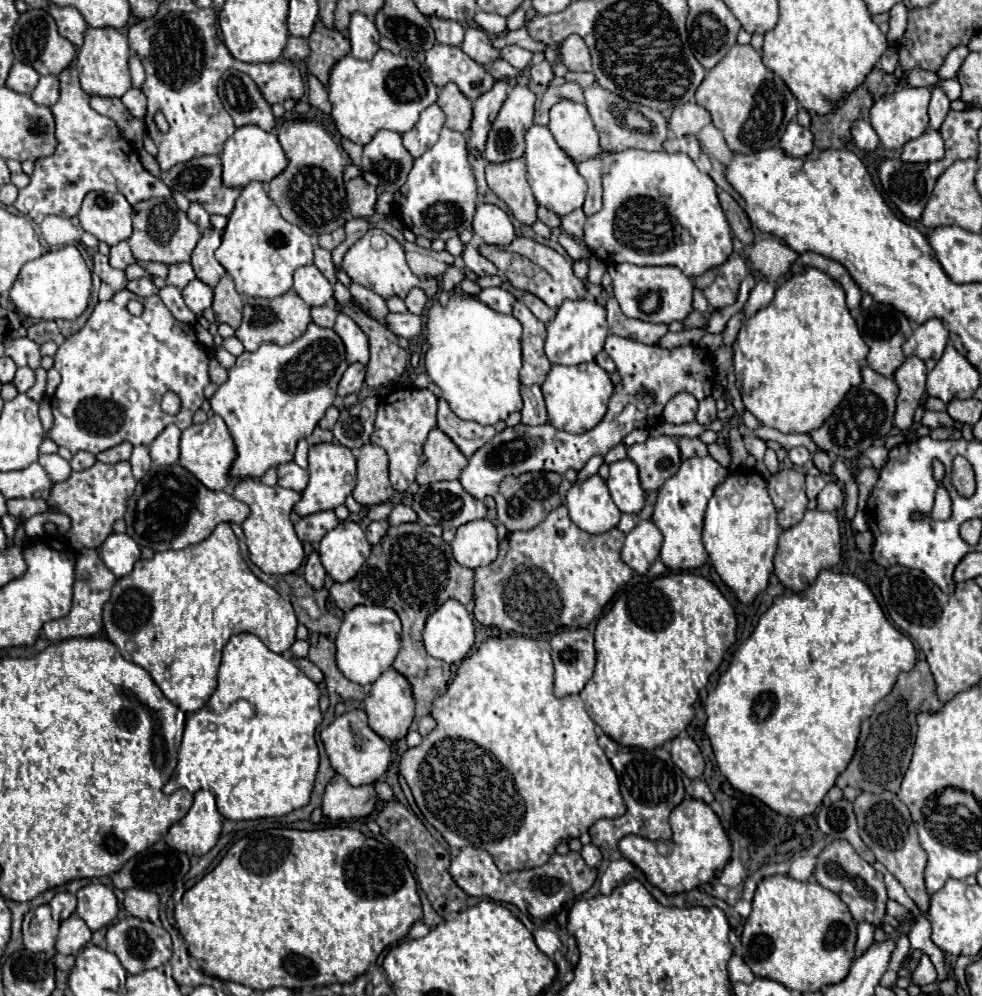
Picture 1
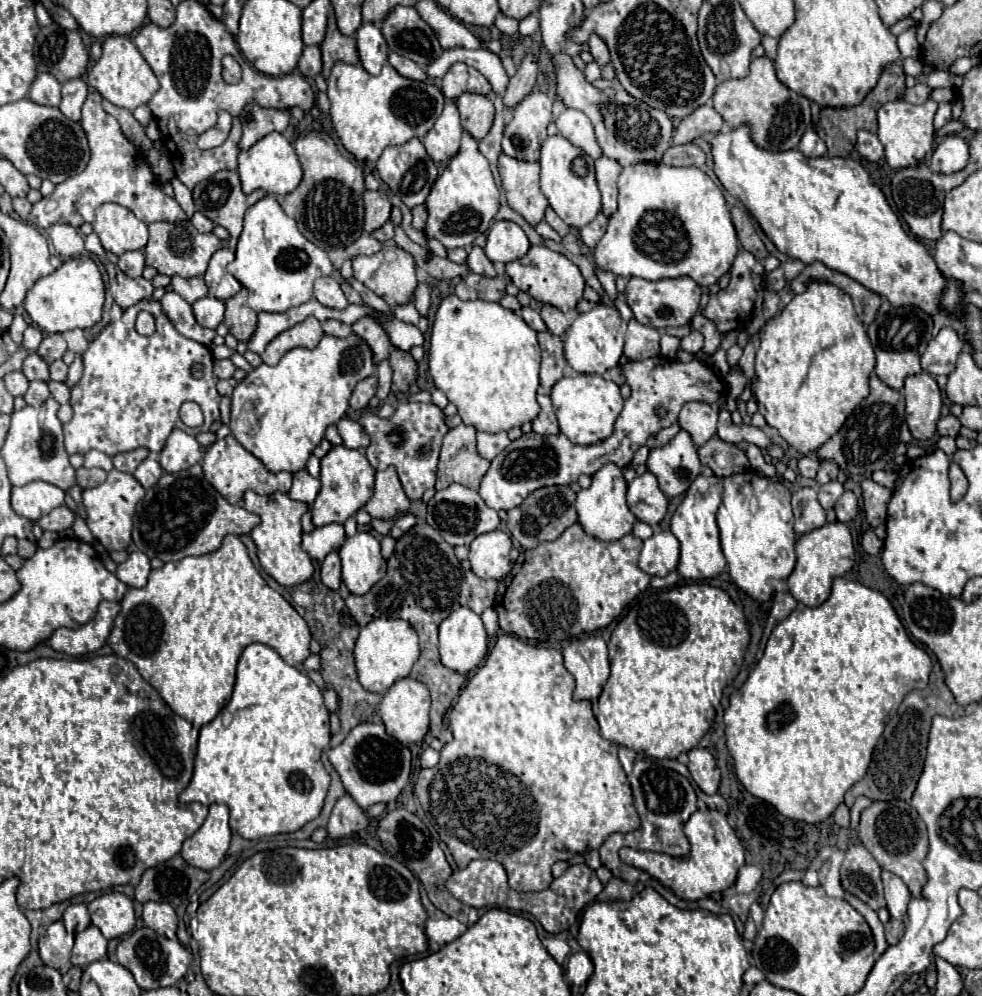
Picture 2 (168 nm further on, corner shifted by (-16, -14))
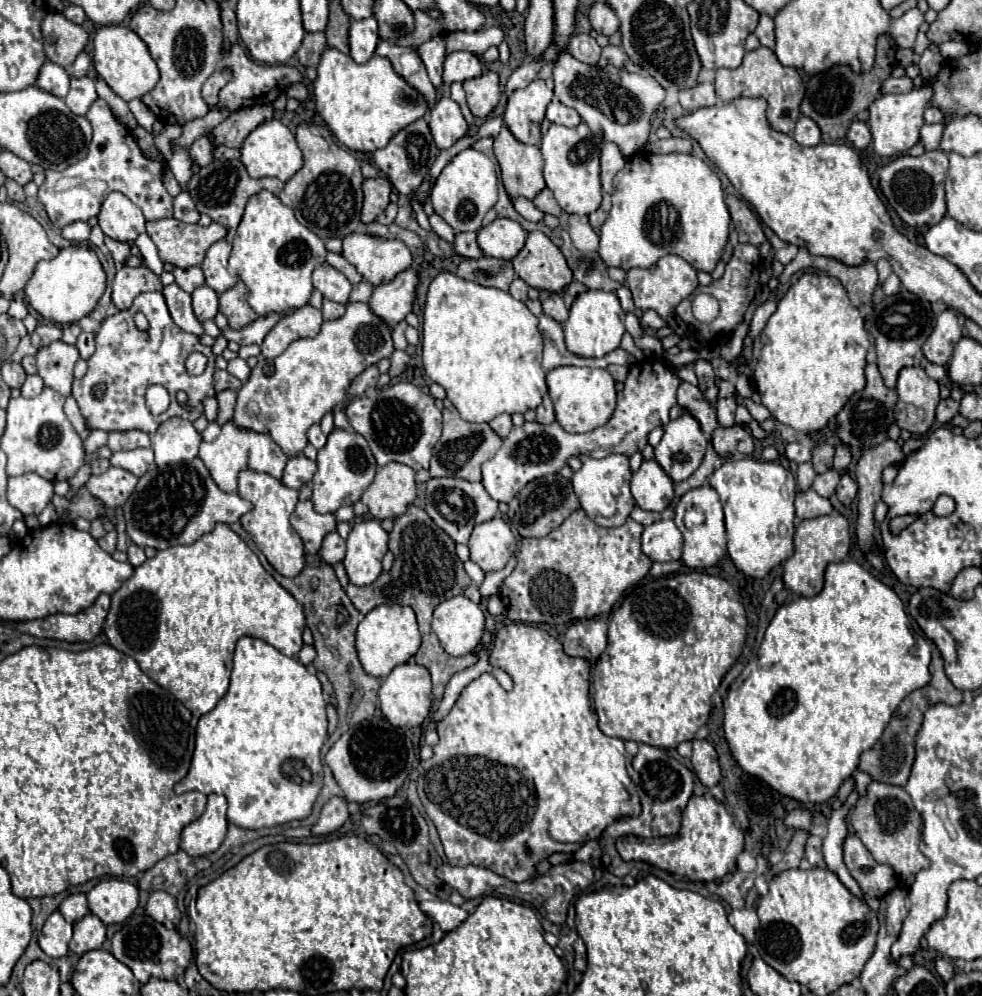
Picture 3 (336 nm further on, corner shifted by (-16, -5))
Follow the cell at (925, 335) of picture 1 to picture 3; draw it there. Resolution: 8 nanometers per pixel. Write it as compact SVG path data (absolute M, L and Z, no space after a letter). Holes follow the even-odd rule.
M946 309L938 317L938 323L936 323L932 335L928 337L928 341L922 347L924 357L936 365L948 365L954 345L960 339L962 339L962 329L958 325L958 315L952 309Z

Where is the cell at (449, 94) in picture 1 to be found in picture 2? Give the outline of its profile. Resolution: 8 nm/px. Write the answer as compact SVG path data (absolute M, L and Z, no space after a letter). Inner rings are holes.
M462 94L456 100L462 128L468 130L476 140L482 140L494 120L494 106L488 96L482 94Z

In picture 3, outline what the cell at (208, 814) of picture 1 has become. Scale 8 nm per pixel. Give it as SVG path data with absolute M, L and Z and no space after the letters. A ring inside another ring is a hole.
M208 795L206 811L202 817L184 827L180 849L192 857L210 855L222 845L226 829L226 799L222 795Z

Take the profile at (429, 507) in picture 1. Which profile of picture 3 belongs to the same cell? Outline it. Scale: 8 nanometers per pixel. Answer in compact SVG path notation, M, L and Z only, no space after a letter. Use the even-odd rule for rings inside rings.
M458 477L430 479L426 485L424 501L426 501L426 513L432 517L432 521L442 531L446 531L456 543L468 543L474 525L490 521L498 511L498 503L486 493L482 483L470 483Z

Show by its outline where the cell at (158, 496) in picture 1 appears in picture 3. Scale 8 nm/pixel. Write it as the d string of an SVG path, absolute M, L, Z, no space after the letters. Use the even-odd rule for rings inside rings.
M200 457L182 463L158 467L140 477L132 497L124 503L122 513L128 537L140 547L168 549L172 545L192 545L210 533L216 523L236 523L252 511L252 503L236 493L218 489Z

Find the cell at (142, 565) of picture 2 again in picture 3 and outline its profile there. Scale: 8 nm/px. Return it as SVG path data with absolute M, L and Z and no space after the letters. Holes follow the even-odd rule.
M132 543L132 545L128 547L128 563L130 563L132 567L138 567L138 565L142 565L144 561L146 561L146 555L144 555L144 549Z

